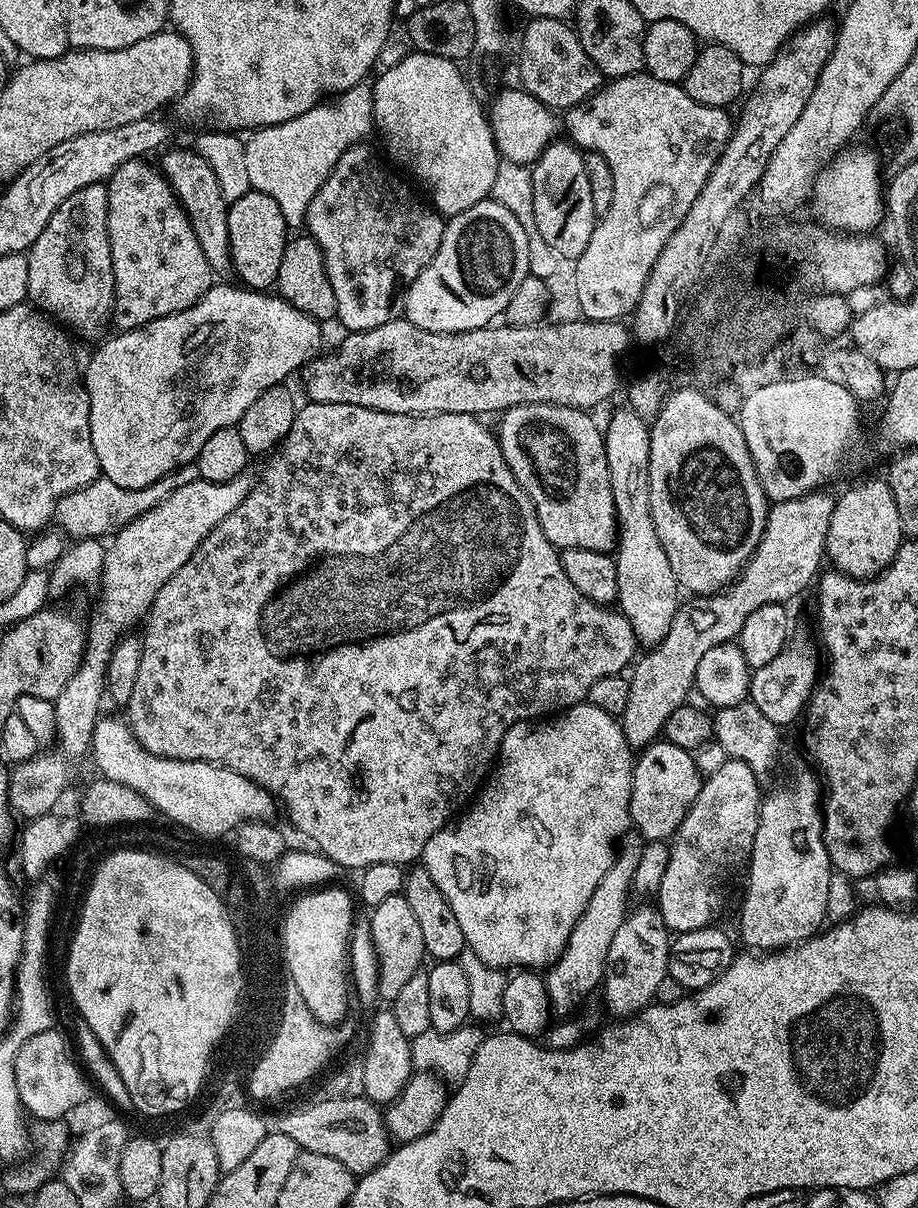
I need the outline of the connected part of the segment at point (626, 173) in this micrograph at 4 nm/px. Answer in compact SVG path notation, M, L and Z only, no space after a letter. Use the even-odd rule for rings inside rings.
M647 74L617 76L609 79L589 100L584 100L581 104L576 104L563 113L564 128L568 131L566 133L567 139L585 153L597 152L599 156L606 158L606 162L610 166L610 174L614 174L614 202L610 202L606 222L597 223L596 229L590 234L590 242L584 247L582 254L575 257L574 260L574 264L576 264L576 300L580 303L579 315L583 319L623 321L625 318L631 317L632 313L636 311L640 300L644 298L644 287L650 274L656 268L662 250L670 242L672 235L682 226L686 216L690 214L690 208L694 206L694 202L702 194L702 188L706 186L710 174L721 154L724 153L725 146L732 138L734 120L733 117L728 117L728 114L723 108L707 108L694 102L694 98L690 98L690 94L686 94L679 83L671 84Z

